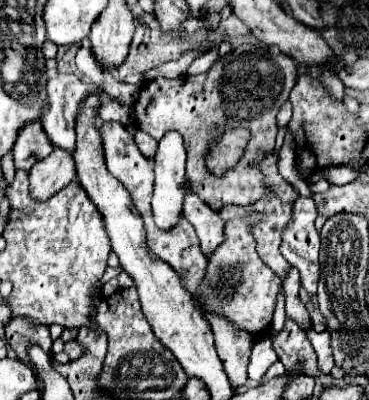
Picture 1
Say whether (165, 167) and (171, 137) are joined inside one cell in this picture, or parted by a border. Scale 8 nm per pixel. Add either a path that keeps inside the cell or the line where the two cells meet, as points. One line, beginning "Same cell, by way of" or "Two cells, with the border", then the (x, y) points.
Same cell, by way of (171, 152)

